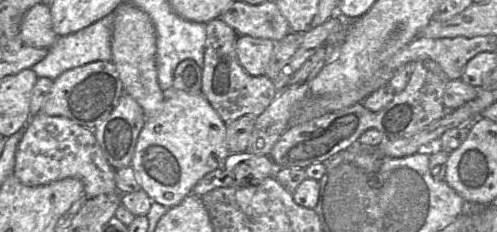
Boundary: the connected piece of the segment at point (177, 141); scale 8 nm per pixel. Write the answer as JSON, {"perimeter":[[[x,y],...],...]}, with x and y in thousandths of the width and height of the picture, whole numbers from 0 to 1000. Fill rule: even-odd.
{"perimeter":[[[354,384],[330,397],[334,422],[328,470],[314,500],[294,513],[282,565],[264,716],[298,845],[308,866],[344,897],[384,836],[396,784],[441,724],[465,659],[455,599],[455,530],[406,397],[382,405]]]}

